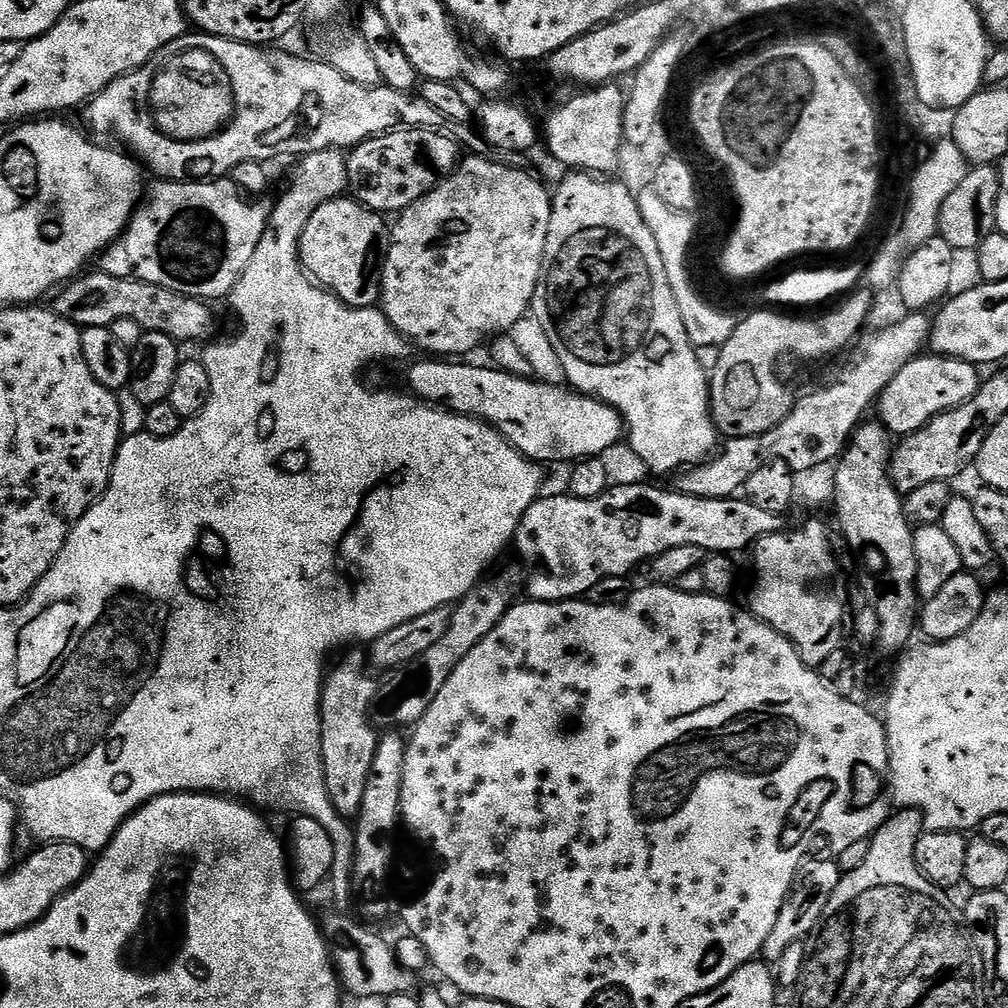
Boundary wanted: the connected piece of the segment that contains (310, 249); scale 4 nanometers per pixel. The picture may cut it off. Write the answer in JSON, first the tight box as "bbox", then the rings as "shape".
{"bbox":[300,198,390,308],"shape":[[[337,198],[326,202],[322,206],[318,206],[318,210],[314,210],[314,214],[310,214],[310,222],[306,222],[306,226],[302,230],[302,238],[300,239],[300,262],[304,266],[304,271],[308,273],[309,277],[315,283],[323,286],[332,295],[337,296],[344,304],[349,304],[352,308],[374,308],[381,303],[382,293],[380,287],[382,286],[382,274],[384,273],[384,258],[388,254],[388,245],[390,243],[390,228],[386,223],[384,225],[385,217],[379,212],[372,212],[369,208],[364,207],[354,199],[351,198]]]}

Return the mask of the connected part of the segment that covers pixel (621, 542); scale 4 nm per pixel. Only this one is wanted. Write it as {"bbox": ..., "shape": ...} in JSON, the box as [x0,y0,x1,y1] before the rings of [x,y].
{"bbox":[514,482,781,602],"shape":[[[645,482],[632,486],[609,487],[598,498],[587,500],[567,494],[550,497],[541,495],[540,499],[526,510],[514,537],[514,548],[520,551],[523,567],[526,569],[526,592],[534,600],[559,602],[587,597],[588,591],[602,578],[633,575],[639,564],[647,565],[655,556],[674,550],[674,546],[702,546],[709,554],[737,554],[743,548],[751,549],[757,540],[769,536],[771,532],[781,531],[781,517],[770,510],[761,510],[747,498],[711,500],[687,496],[684,492],[673,490],[663,492],[651,488]]]}

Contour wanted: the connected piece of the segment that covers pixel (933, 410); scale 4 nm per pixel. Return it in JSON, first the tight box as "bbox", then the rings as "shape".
{"bbox":[878,354,982,438],"shape":[[[935,354],[917,356],[915,360],[911,360],[906,366],[902,366],[902,370],[896,375],[894,382],[890,382],[890,386],[886,386],[886,390],[882,390],[878,401],[878,409],[880,408],[879,423],[883,424],[896,438],[903,438],[922,430],[936,416],[973,400],[980,392],[982,383],[980,372],[981,369],[977,365],[965,360],[955,360],[952,356]]]}

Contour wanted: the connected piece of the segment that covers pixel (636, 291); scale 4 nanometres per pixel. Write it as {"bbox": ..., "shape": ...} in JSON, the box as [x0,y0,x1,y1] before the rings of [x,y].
{"bbox":[531,170,718,476],"shape":[[[572,170],[568,177],[551,193],[552,213],[550,214],[550,234],[546,234],[546,250],[544,251],[544,274],[536,288],[536,297],[532,299],[531,315],[542,322],[550,343],[561,359],[561,367],[565,371],[564,379],[575,391],[592,396],[603,404],[608,404],[616,411],[626,425],[626,440],[632,445],[634,453],[642,458],[649,473],[657,472],[660,476],[668,476],[687,470],[697,464],[704,463],[717,451],[718,433],[716,423],[712,421],[712,397],[710,395],[710,376],[700,365],[697,349],[692,343],[689,325],[685,313],[676,300],[674,290],[666,278],[666,266],[662,266],[662,254],[658,254],[658,242],[654,242],[654,234],[650,234],[650,226],[642,222],[642,214],[636,198],[621,182],[612,178],[597,178],[595,175]]]}

